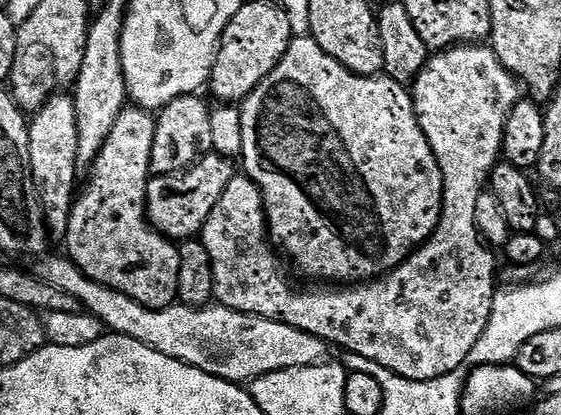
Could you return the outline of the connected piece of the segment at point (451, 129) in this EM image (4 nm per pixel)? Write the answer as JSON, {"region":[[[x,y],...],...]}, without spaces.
{"region":[[[461,45],[435,52],[410,90],[422,133],[426,133],[426,141],[430,141],[430,149],[434,149],[434,157],[442,169],[444,208],[436,232],[395,269],[367,283],[341,287],[324,285],[321,291],[295,291],[268,234],[268,215],[264,212],[262,193],[255,181],[243,173],[237,173],[230,185],[226,185],[226,193],[218,197],[218,205],[214,205],[214,213],[210,213],[204,226],[202,242],[206,245],[206,253],[210,253],[214,299],[219,306],[314,333],[314,337],[330,345],[336,346],[337,343],[350,354],[368,363],[377,363],[381,372],[389,371],[403,379],[421,383],[459,372],[456,370],[467,364],[470,351],[482,333],[486,333],[498,292],[498,267],[496,271],[493,248],[484,242],[478,229],[476,206],[501,158],[506,121],[514,105],[522,98],[522,84],[509,73],[506,65],[502,65],[502,61],[498,61],[491,46]]]}

